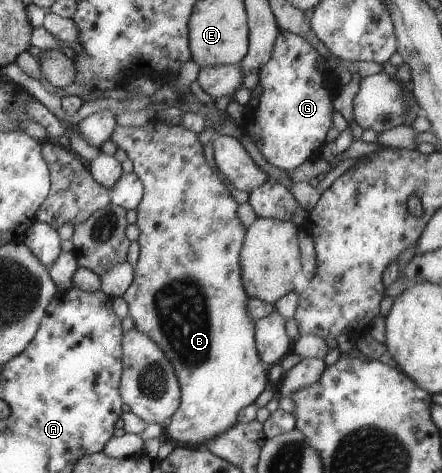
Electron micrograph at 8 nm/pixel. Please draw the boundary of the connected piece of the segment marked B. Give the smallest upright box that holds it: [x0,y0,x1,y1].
[110,121,267,448]

